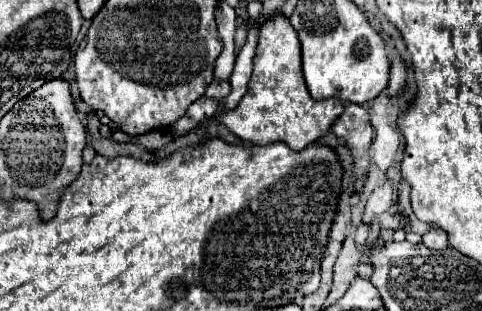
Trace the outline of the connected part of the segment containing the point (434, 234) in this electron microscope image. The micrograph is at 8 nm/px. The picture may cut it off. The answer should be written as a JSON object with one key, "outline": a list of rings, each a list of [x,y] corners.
{"outline":[[[434,228],[430,230],[428,234],[422,236],[422,242],[428,246],[428,248],[436,248],[436,250],[444,250],[450,246],[448,242],[448,232],[444,232],[442,228]]]}

